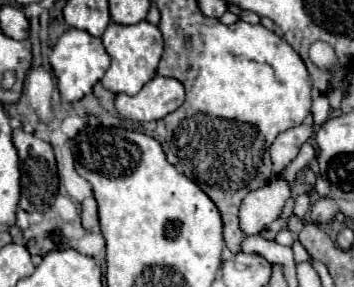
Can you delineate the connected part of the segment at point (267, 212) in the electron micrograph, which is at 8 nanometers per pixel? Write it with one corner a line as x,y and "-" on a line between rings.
279,177
275,183
267,183
267,187
261,187
257,191
251,191
239,209
239,227
241,231
249,235
259,235
259,231
275,221
285,205
285,201
291,195
289,183

